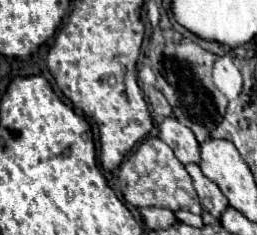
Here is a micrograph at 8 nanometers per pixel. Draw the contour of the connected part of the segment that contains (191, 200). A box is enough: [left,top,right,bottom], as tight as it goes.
[119,138,203,214]

